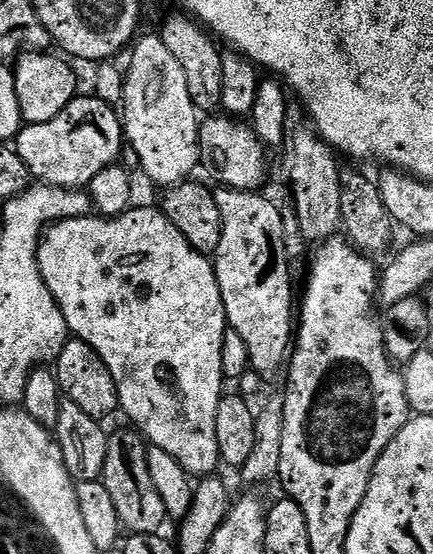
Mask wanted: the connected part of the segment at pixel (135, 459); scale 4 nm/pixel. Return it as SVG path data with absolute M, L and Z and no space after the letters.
M129 431L109 433L100 479L116 506L119 525L130 534L154 534L161 529L158 527L162 523L167 523L166 507L147 472L147 445L137 431Z

